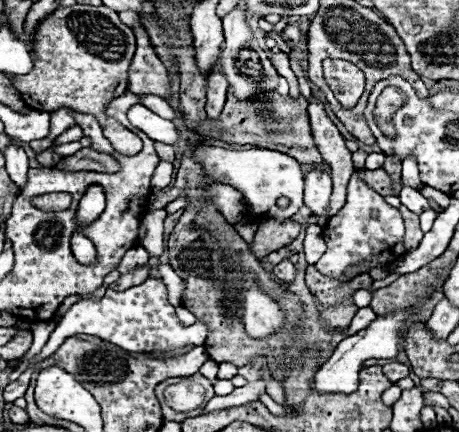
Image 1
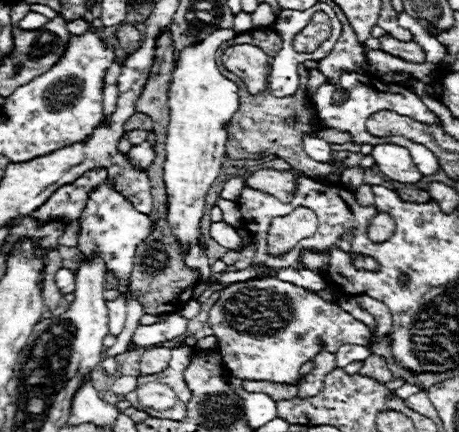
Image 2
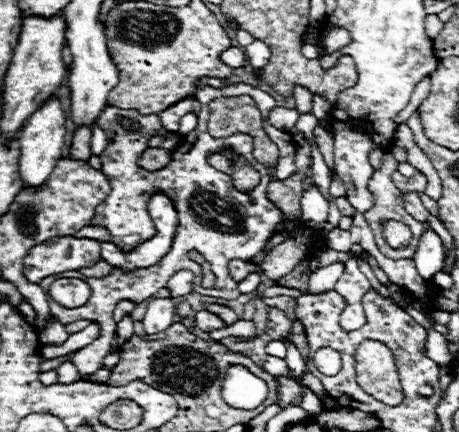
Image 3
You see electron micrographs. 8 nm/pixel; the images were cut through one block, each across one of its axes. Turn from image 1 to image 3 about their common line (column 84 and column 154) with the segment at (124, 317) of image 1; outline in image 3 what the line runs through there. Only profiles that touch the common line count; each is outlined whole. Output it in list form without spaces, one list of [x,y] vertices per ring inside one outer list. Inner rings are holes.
[[[156,298],[150,302],[148,312],[142,320],[146,334],[158,334],[164,332],[168,326],[172,326],[176,314],[176,302],[172,298]]]

